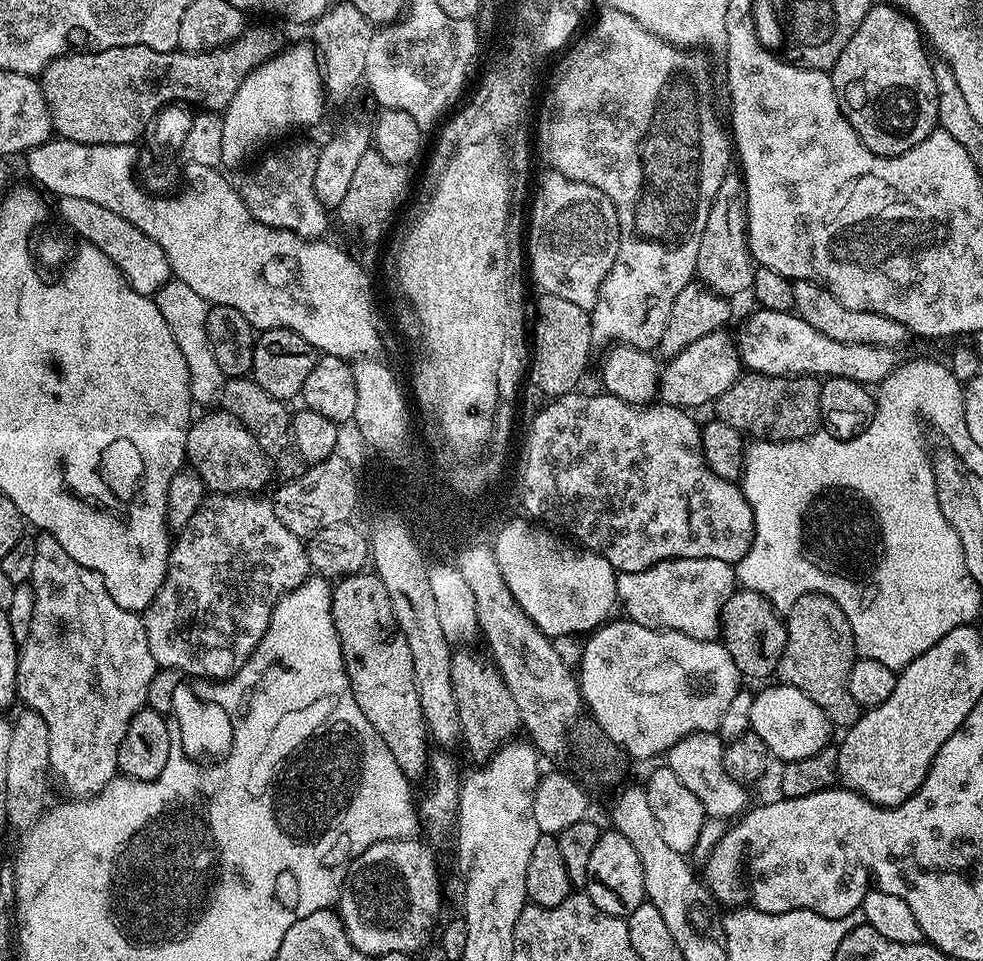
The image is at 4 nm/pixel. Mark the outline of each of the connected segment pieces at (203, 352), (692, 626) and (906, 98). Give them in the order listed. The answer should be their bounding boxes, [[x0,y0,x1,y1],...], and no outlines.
[[155,278,226,405],[616,558,737,640],[830,3,938,156]]

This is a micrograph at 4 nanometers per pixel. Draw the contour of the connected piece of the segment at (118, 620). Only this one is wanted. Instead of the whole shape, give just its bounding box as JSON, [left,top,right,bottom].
[16,534,158,798]

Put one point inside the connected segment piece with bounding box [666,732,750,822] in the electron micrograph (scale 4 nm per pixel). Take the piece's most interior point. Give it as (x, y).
(698, 760)

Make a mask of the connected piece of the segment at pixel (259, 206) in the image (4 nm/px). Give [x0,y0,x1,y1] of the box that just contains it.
[238,144,329,240]

